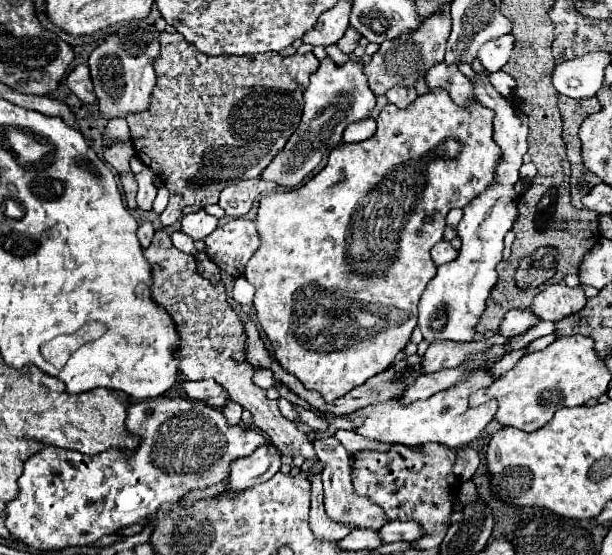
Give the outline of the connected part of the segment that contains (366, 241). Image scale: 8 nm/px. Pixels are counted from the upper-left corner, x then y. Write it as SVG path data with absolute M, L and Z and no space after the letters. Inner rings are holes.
M442 88L428 90L426 94L418 96L412 104L406 108L396 108L394 104L386 104L378 116L378 128L372 138L356 144L338 144L330 156L328 164L310 178L304 186L290 192L272 192L268 196L260 198L258 212L256 212L256 228L260 232L260 248L246 264L246 280L256 288L254 296L254 308L258 322L262 324L262 330L268 334L270 344L274 348L274 356L280 362L282 368L286 368L290 374L294 374L304 388L316 390L322 394L326 402L332 402L356 386L364 384L368 378L388 370L392 360L398 352L404 350L408 344L412 330L418 324L418 300L424 292L426 284L436 274L436 264L430 258L430 250L436 242L442 240L446 214L452 208L464 208L470 204L478 194L482 194L494 178L494 168L500 160L500 148L492 140L492 110L480 106L480 102L458 106L448 92Z

